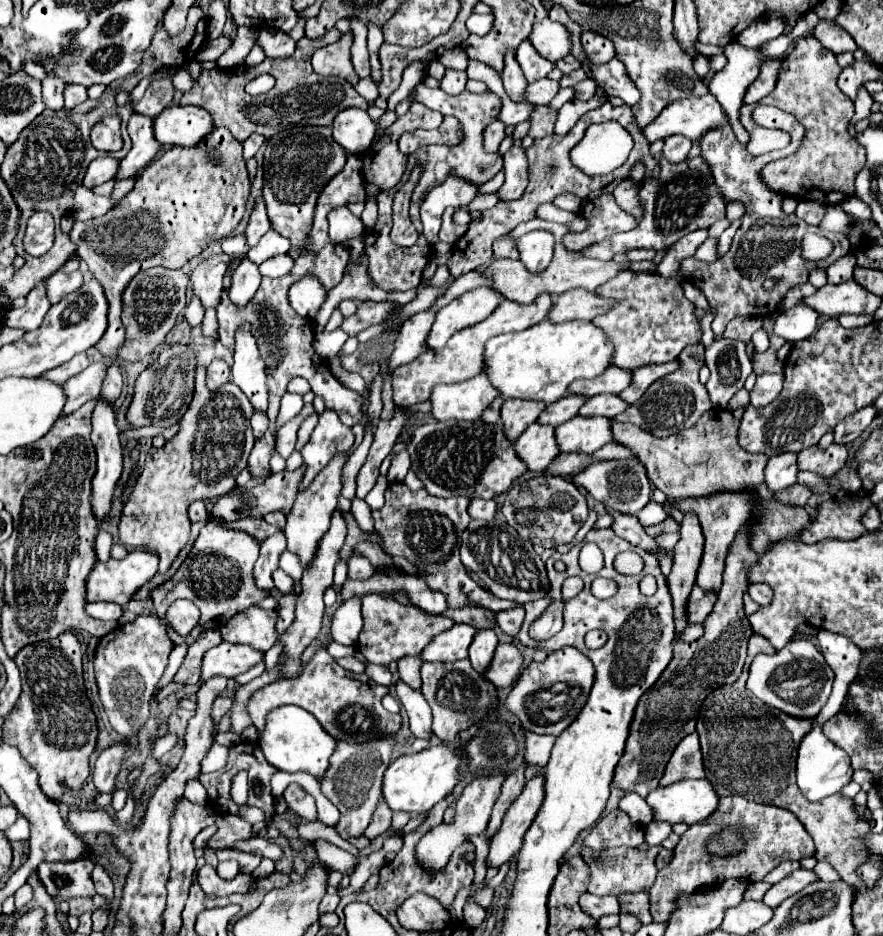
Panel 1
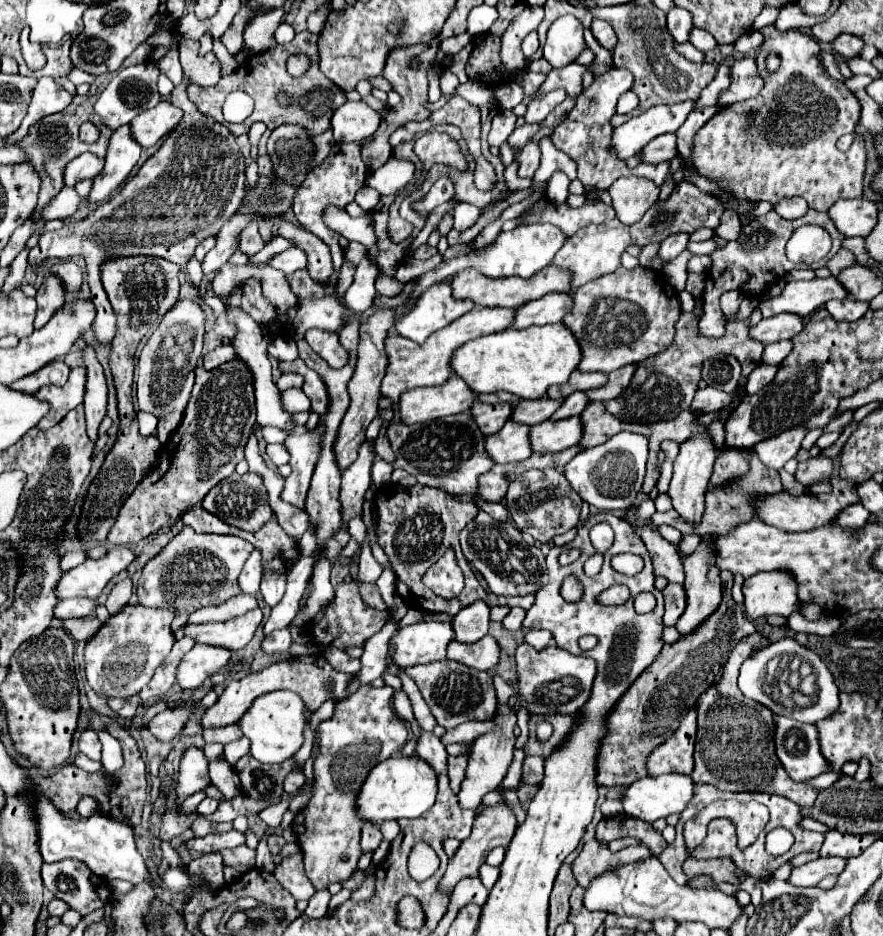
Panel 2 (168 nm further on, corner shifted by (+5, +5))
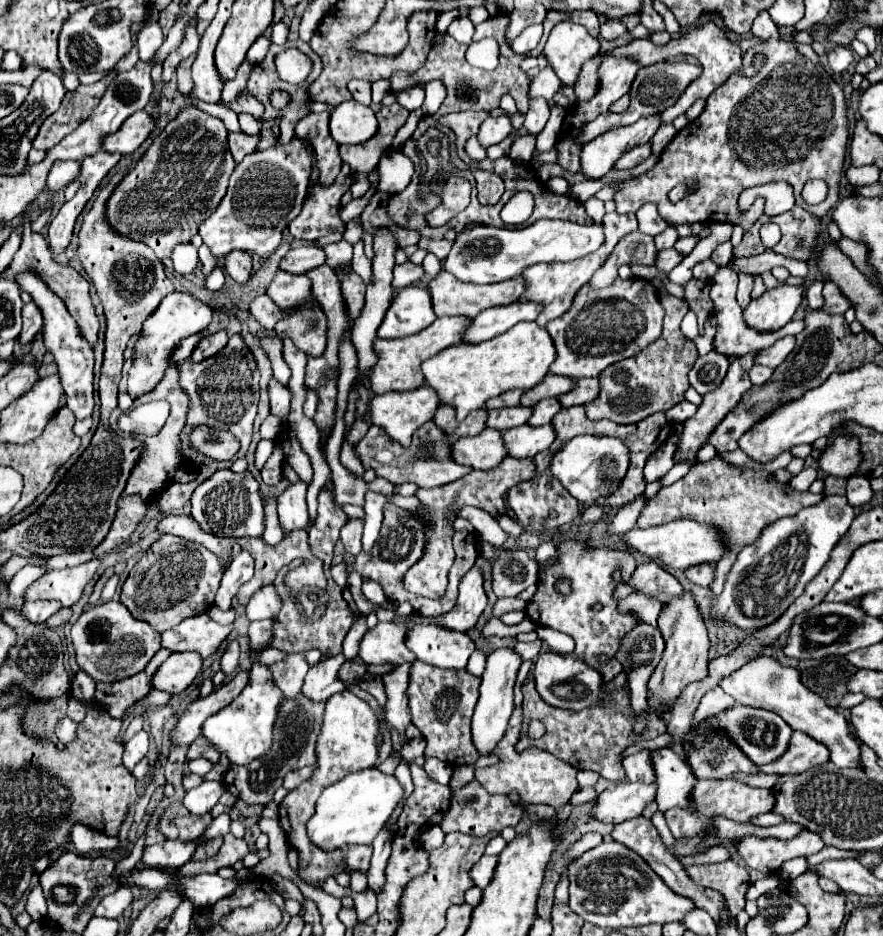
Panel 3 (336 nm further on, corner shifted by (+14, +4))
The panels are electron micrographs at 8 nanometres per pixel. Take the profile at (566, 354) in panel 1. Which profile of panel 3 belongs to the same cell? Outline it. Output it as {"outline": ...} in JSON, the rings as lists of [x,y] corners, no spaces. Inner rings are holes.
{"outline":[[[519,322],[511,330],[479,342],[459,342],[441,350],[437,356],[421,364],[425,384],[431,386],[441,404],[455,408],[457,420],[461,422],[471,410],[483,408],[489,398],[499,396],[507,390],[529,390],[537,386],[549,372],[549,364],[555,360],[555,346],[545,328],[537,328],[535,322]]]}

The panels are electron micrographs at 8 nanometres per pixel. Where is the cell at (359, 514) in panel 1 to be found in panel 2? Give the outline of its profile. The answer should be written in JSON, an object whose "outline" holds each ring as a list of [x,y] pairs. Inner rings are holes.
{"outline":[[[366,533],[364,541],[362,541],[362,549],[360,549],[360,563],[358,563],[358,581],[362,583],[374,583],[382,573],[382,567],[378,565],[378,561],[372,555],[370,549],[370,535]]]}

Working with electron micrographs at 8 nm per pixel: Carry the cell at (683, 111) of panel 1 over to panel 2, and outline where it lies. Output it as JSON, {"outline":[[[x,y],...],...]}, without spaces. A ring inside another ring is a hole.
{"outline":[[[680,101],[680,103],[674,103],[674,105],[656,105],[656,107],[650,107],[648,111],[644,111],[642,115],[638,117],[632,117],[628,123],[616,127],[614,131],[614,139],[612,139],[612,147],[616,151],[616,155],[620,159],[628,159],[632,157],[634,153],[638,153],[642,147],[646,147],[654,137],[662,135],[662,133],[674,133],[678,131],[678,127],[686,121],[688,113],[694,111],[696,107],[696,101]]]}

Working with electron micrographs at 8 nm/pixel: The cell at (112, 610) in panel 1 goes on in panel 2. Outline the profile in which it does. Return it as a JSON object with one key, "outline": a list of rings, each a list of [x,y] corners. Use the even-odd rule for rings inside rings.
{"outline":[[[62,599],[56,607],[56,617],[58,619],[70,619],[70,617],[88,617],[96,613],[98,601],[94,599]]]}

